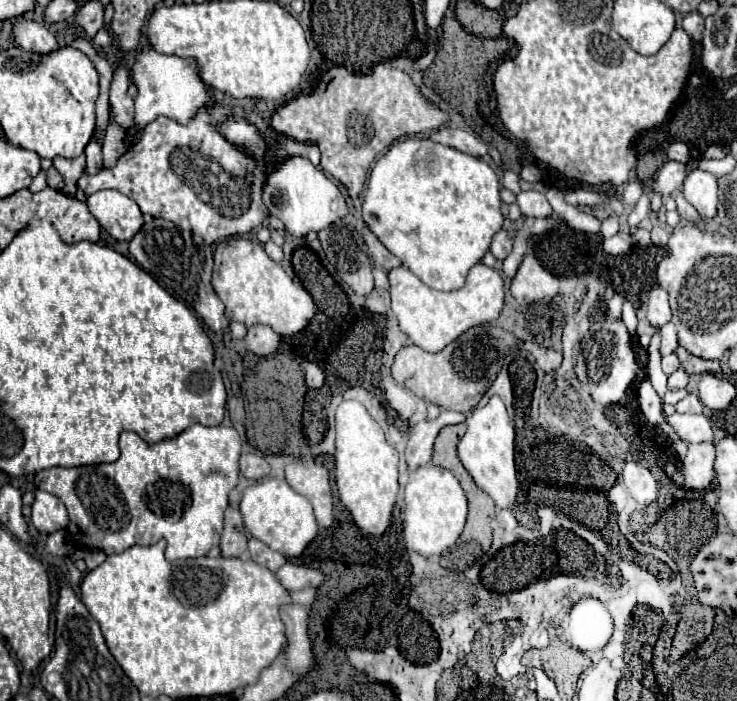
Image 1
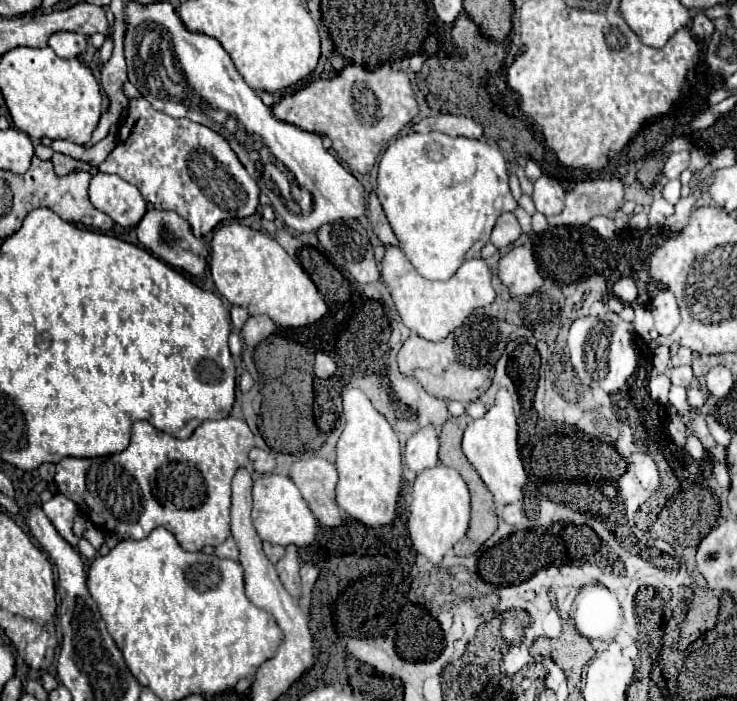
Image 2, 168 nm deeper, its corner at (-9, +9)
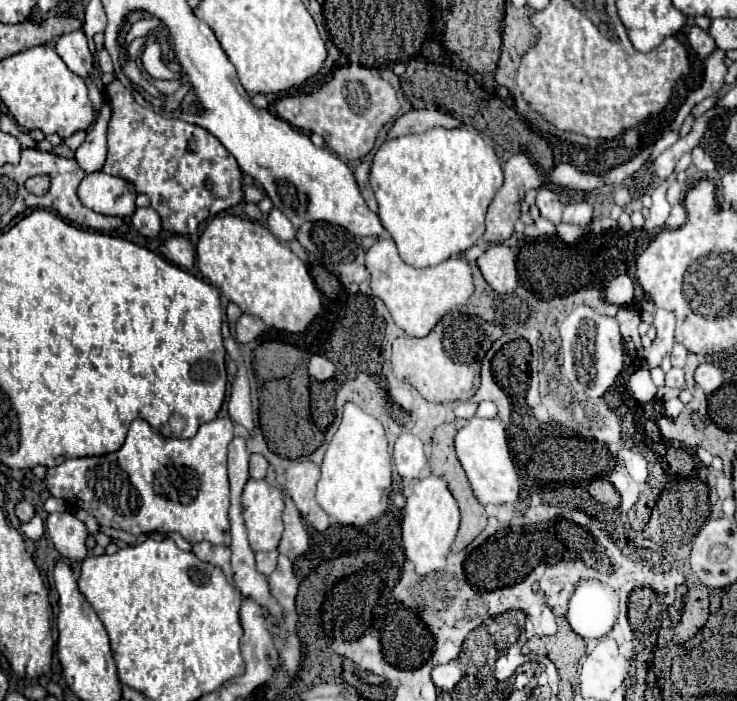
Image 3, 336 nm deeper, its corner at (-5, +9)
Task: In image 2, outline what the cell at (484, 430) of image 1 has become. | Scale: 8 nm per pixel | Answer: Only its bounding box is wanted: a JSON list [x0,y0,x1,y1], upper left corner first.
[462,388,526,504]

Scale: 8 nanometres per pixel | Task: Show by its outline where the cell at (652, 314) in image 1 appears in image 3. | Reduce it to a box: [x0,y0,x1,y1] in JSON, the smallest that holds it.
[646,308,674,368]

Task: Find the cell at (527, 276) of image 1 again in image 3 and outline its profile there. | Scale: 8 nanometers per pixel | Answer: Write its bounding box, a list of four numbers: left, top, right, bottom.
[478,244,518,292]

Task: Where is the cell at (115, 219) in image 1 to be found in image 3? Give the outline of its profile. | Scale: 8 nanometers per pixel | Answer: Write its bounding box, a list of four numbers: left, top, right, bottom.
[78,172,136,218]

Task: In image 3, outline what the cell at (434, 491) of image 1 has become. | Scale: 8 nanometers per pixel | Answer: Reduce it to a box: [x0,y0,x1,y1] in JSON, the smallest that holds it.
[402,476,460,574]

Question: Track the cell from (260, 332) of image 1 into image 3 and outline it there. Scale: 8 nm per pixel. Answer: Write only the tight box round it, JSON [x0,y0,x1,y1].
[236,314,264,344]

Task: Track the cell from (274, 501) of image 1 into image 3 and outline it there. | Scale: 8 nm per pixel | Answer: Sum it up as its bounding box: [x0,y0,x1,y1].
[242,478,284,550]

